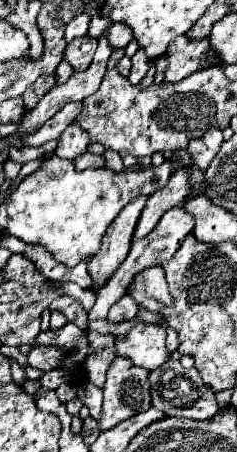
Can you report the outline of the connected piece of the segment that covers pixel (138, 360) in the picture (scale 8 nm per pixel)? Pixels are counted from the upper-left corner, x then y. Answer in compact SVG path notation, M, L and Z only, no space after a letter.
M140 321L126 335L116 337L116 353L120 357L128 357L134 365L150 371L154 367L160 367L170 357L164 339L164 327Z

